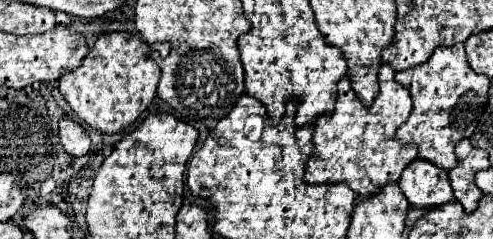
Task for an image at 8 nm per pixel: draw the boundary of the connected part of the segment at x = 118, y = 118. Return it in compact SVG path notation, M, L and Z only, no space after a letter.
M106 33L98 37L96 45L82 59L82 65L76 71L62 75L62 79L58 81L60 93L64 95L72 111L92 129L110 135L120 133L130 127L142 111L146 111L156 95L160 67L152 59L152 53L158 53L164 59L168 55L168 45L146 45L132 33Z

